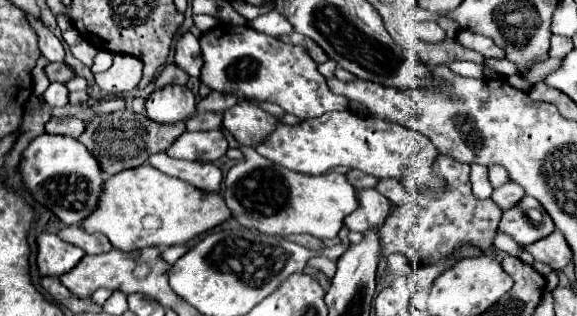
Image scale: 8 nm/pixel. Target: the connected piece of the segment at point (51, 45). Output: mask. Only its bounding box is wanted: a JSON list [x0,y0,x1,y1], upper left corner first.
[27,16,65,62]

